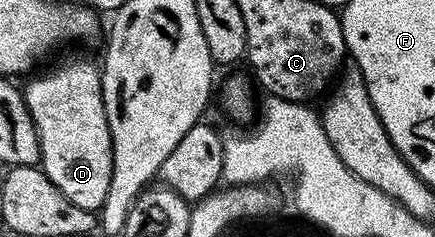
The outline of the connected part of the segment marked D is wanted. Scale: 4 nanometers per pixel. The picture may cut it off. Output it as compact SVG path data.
M91 63L71 65L63 68L61 71L53 72L52 75L45 76L44 79L35 79L28 87L25 87L25 98L27 107L31 111L31 120L35 122L35 131L39 134L41 169L47 174L49 181L53 181L53 185L57 185L57 189L61 193L65 193L65 197L69 197L69 201L73 201L73 205L81 205L81 209L85 209L86 211L98 212L100 210L99 206L102 208L107 202L113 161L111 160L111 134L109 133L107 114L105 113L105 105L103 104L103 81L96 64L95 67Z

